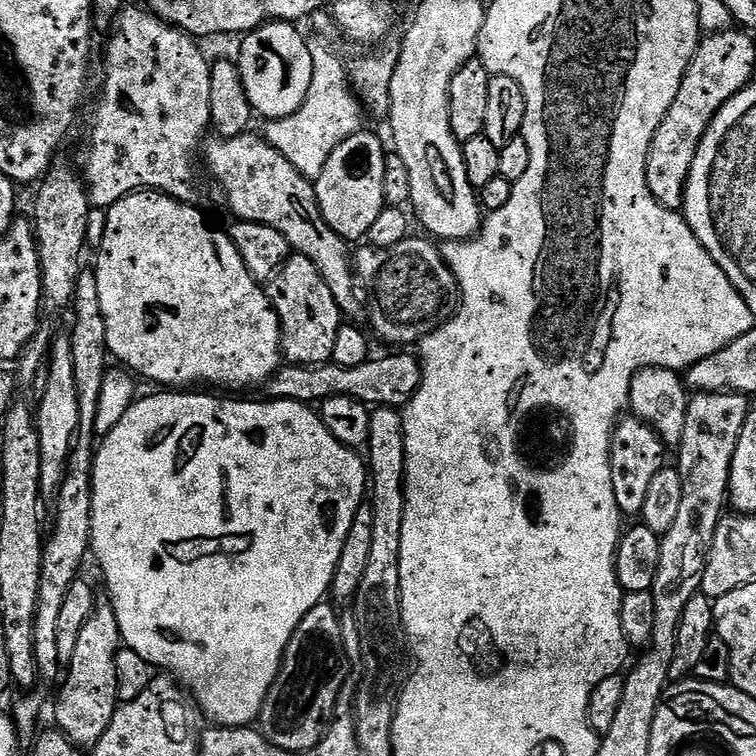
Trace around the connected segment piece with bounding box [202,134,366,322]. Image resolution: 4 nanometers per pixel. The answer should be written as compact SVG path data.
M252 135L212 138L202 148L208 172L220 183L233 217L258 222L262 226L274 226L274 230L286 238L289 249L295 255L310 258L310 262L318 266L318 274L322 274L326 286L330 286L330 294L334 294L334 302L338 302L341 313L349 321L360 322L366 316L366 300L358 287L349 241L326 226L326 218L322 218L322 210L318 206L315 183L296 170L282 154L278 154L278 150L274 150L263 135Z

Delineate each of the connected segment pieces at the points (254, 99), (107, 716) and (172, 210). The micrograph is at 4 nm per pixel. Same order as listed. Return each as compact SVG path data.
M273 22L247 33L240 44L240 73L246 98L250 98L252 111L265 121L282 120L294 114L306 101L311 82L311 52L309 41L292 22Z
M97 603L96 608L86 618L86 622L79 625L76 636L76 645L72 648L72 669L68 672L68 677L64 680L64 685L60 688L60 697L56 700L56 724L55 727L68 737L70 742L74 742L85 750L95 749L96 743L106 734L106 726L114 718L116 709L121 703L118 694L118 670L116 669L116 659L122 647L120 639L120 627L118 618L114 614L111 603Z
M141 190L133 192L131 196L123 196L114 207L107 209L107 213L105 237L95 253L94 271L98 278L98 302L102 302L102 318L106 322L108 351L115 359L117 356L125 364L121 364L125 369L131 370L137 377L145 376L146 379L160 384L156 386L163 386L168 390L184 390L192 386L188 384L200 383L213 384L216 388L236 388L239 384L263 385L282 367L278 314L261 281L255 280L250 270L246 270L246 262L242 262L242 254L238 254L227 231L219 232L218 229L211 228L204 221L203 214L198 209L191 208L188 202L151 190Z

